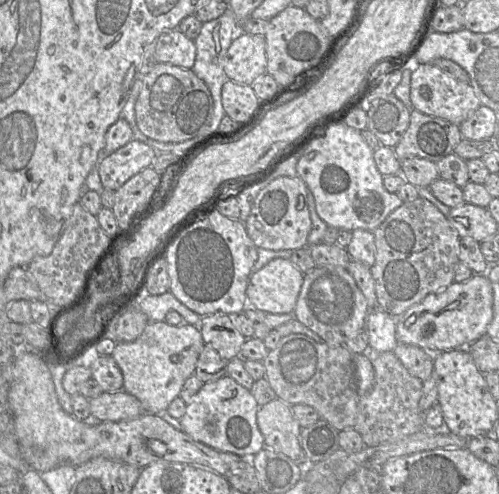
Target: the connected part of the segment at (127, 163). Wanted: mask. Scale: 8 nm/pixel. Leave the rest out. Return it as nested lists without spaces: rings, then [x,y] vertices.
[[[135,139],[112,154],[102,153],[97,169],[104,189],[116,191],[131,177],[150,167],[155,157],[152,147]]]

